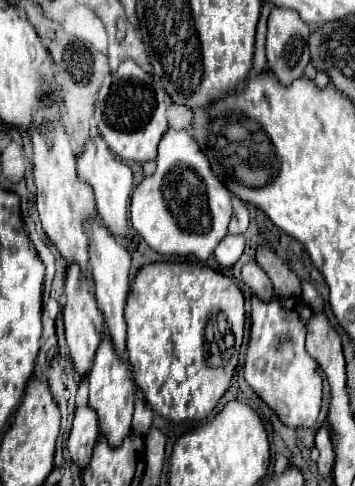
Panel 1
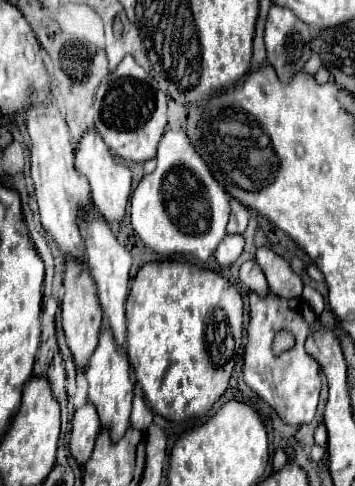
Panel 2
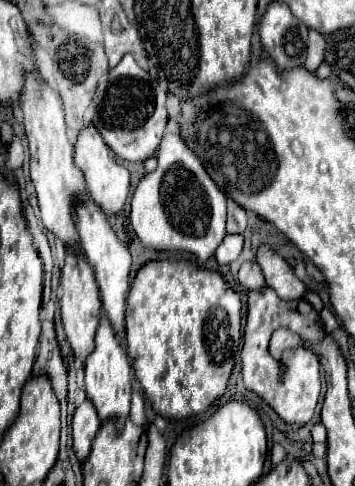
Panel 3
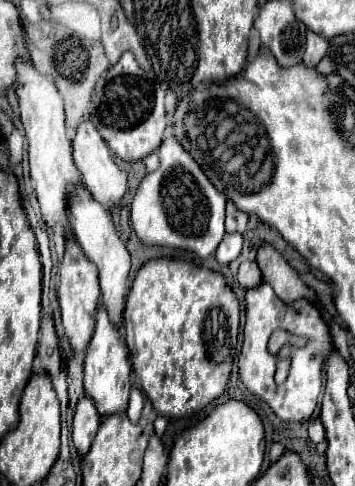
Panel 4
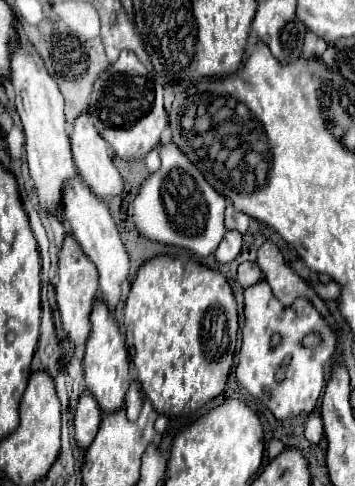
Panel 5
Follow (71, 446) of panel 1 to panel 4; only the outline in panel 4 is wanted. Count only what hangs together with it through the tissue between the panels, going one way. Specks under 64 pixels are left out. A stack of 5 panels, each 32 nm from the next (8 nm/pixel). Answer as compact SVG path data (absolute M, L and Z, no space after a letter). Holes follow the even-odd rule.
M84 396L78 406L76 406L76 412L74 412L74 422L72 422L72 440L74 440L74 446L78 448L80 454L86 454L96 432L98 432L98 426L100 426L100 414L96 410L96 404L92 398Z

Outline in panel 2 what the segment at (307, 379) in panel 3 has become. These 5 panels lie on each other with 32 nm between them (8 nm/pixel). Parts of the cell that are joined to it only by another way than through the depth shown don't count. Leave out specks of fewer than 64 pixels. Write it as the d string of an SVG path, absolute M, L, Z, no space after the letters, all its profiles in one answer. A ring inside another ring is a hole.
M250 292L250 322L248 322L248 342L244 348L244 382L252 388L266 404L270 404L276 414L286 424L310 424L320 396L320 368L316 360L306 354L304 340L312 334L312 322L316 314L312 312L310 304L304 300L282 300L274 292L268 296L258 296ZM278 330L290 330L296 336L296 346L280 354L278 358L272 356L272 338ZM286 358L292 368L286 368Z

